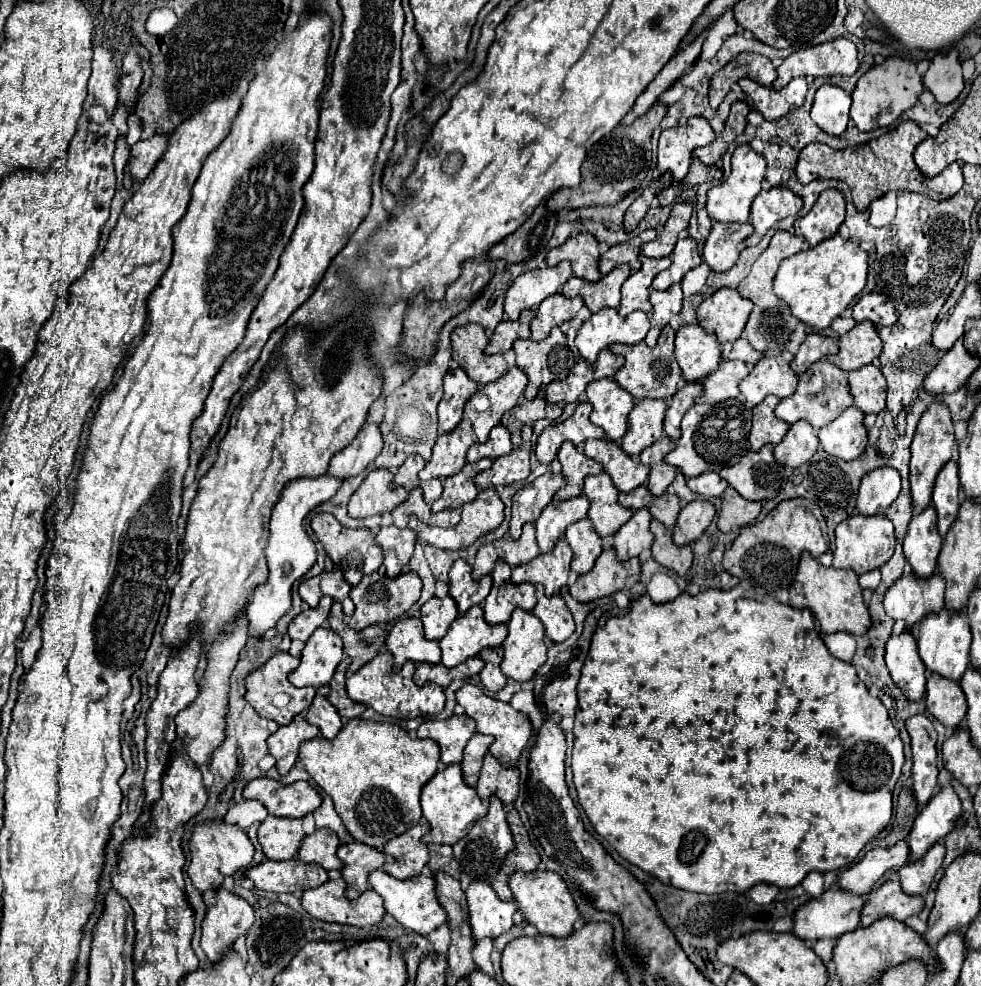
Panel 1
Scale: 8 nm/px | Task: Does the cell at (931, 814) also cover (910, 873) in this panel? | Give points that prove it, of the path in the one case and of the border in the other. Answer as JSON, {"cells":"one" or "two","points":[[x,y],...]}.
{"cells":"two","points":[[910,861],[918,860],[920,859],[920,857],[926,855],[926,853],[929,851],[929,848],[934,847],[934,845],[938,841],[943,842]]}

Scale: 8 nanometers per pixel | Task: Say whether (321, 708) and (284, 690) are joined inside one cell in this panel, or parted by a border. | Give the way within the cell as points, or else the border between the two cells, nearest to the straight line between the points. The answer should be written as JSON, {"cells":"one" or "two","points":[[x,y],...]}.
{"cells":"two","points":[[303,714],[304,711],[307,711],[311,707],[314,697],[316,696],[316,689]]}

